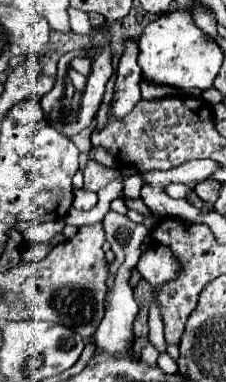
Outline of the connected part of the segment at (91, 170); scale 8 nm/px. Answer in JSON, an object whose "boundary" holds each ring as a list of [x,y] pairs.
{"boundary":[[[88,161],[86,169],[84,169],[84,189],[96,193],[98,189],[106,187],[116,175],[118,175],[118,169],[108,169],[104,165]]]}

